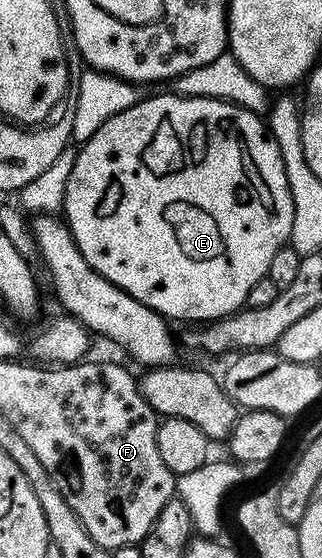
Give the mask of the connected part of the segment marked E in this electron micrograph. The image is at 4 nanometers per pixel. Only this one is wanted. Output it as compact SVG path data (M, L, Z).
M179 92L160 93L157 97L137 99L129 109L106 119L90 139L79 146L76 162L66 183L63 216L68 222L72 238L78 243L78 251L110 283L138 299L146 307L165 319L211 323L219 321L244 305L250 287L268 275L270 259L274 259L282 246L289 244L294 227L294 203L290 187L286 183L286 171L282 167L282 155L270 136L261 114L252 113L241 105L219 101L217 97L190 97Z

